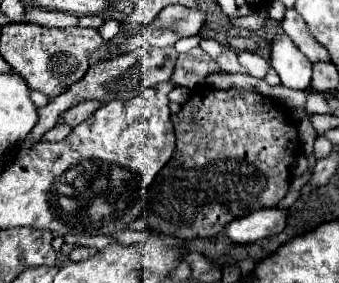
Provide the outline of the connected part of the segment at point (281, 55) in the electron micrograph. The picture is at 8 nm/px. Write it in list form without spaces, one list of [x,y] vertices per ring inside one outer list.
[[[278,26],[270,48],[270,66],[278,72],[282,86],[308,88],[312,76],[312,62],[300,52],[300,48]]]

